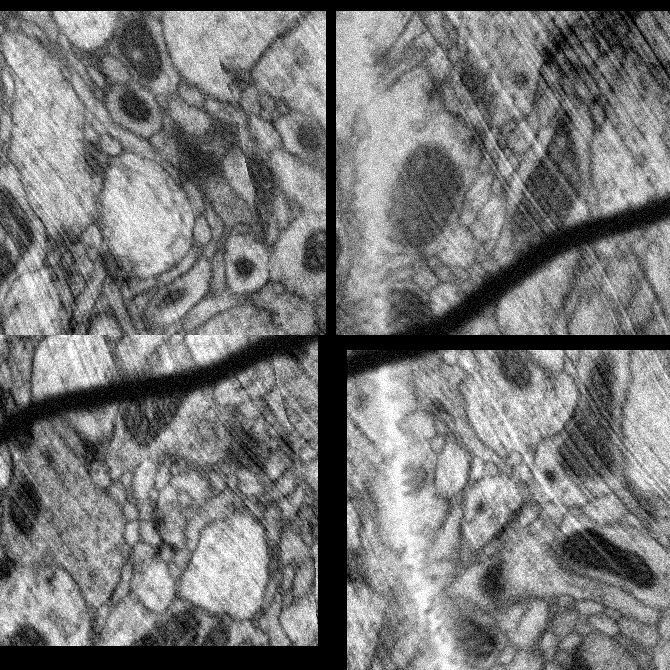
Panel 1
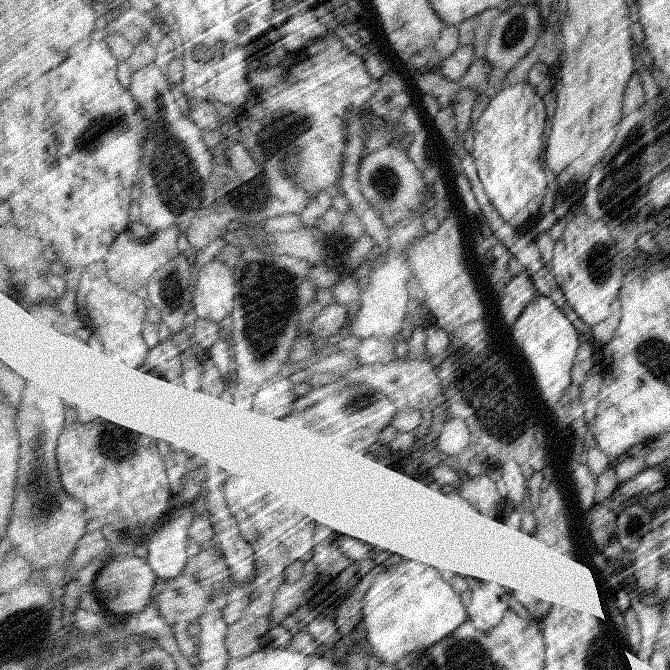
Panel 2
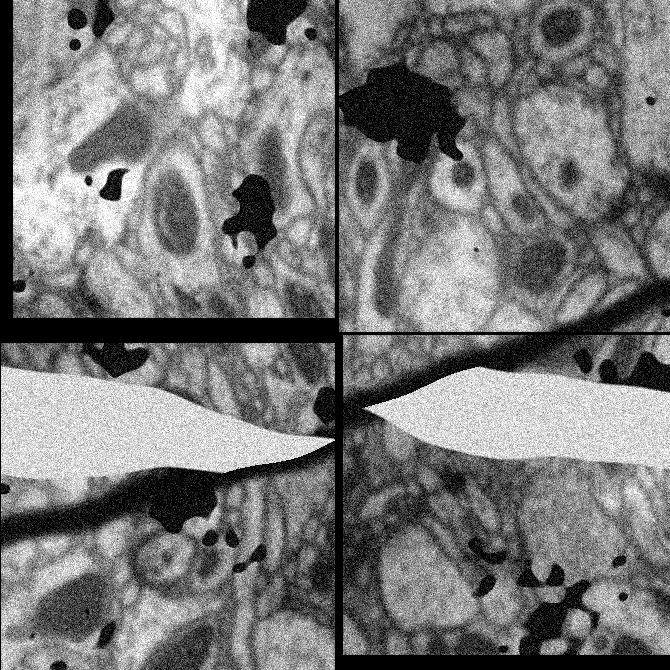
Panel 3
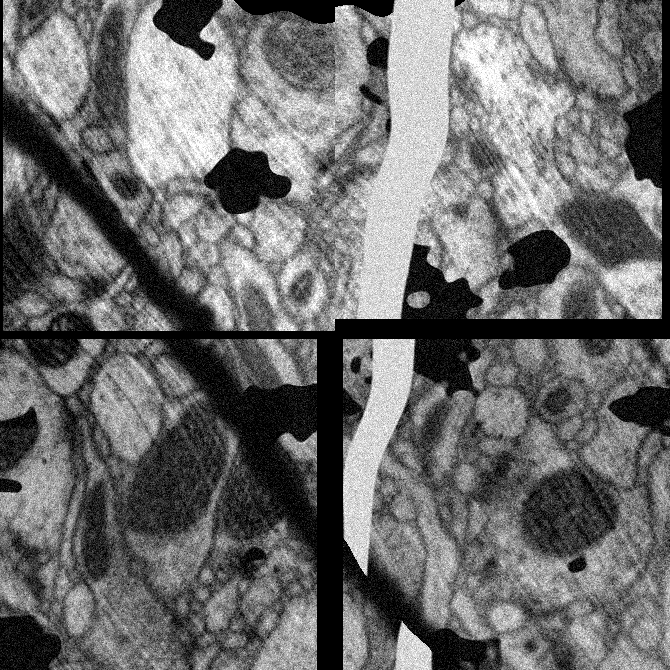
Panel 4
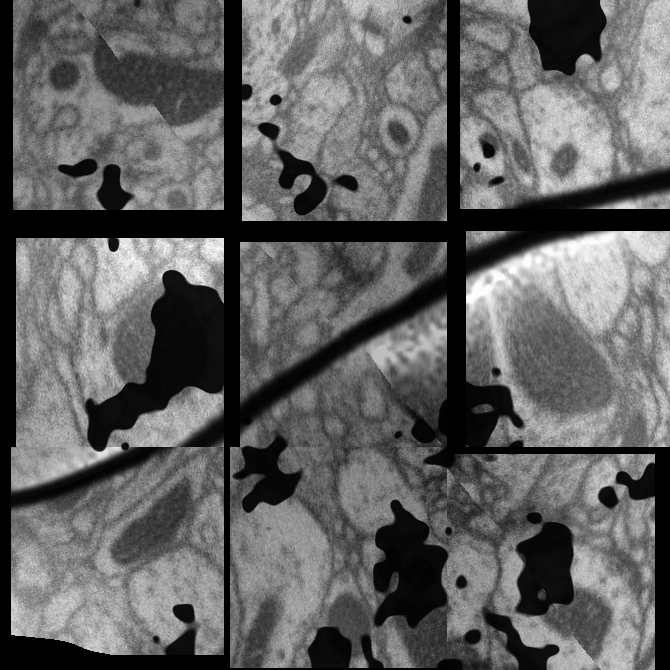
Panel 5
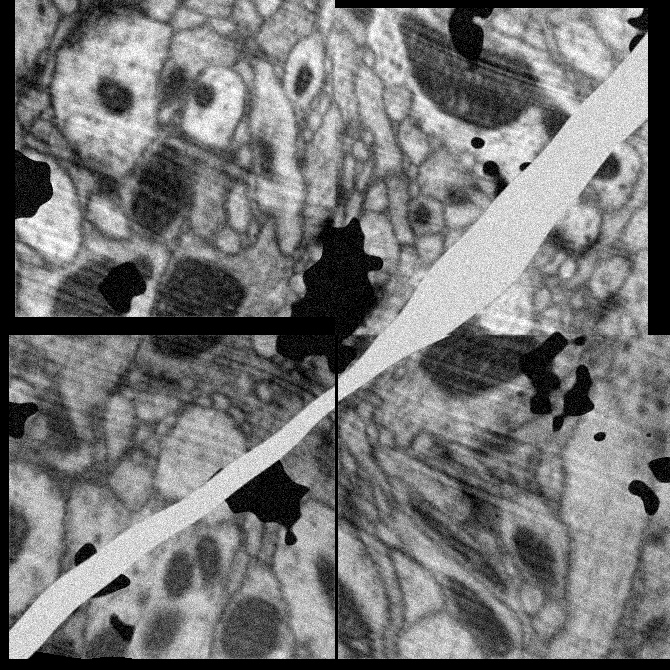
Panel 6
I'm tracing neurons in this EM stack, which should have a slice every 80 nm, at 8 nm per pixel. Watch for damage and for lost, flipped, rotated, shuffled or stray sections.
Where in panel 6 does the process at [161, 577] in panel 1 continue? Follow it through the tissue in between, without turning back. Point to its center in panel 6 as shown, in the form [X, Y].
[131, 483]

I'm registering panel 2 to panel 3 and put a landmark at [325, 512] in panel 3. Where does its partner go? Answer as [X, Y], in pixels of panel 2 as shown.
[312, 547]

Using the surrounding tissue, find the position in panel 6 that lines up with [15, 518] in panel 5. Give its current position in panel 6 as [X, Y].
[593, 618]

